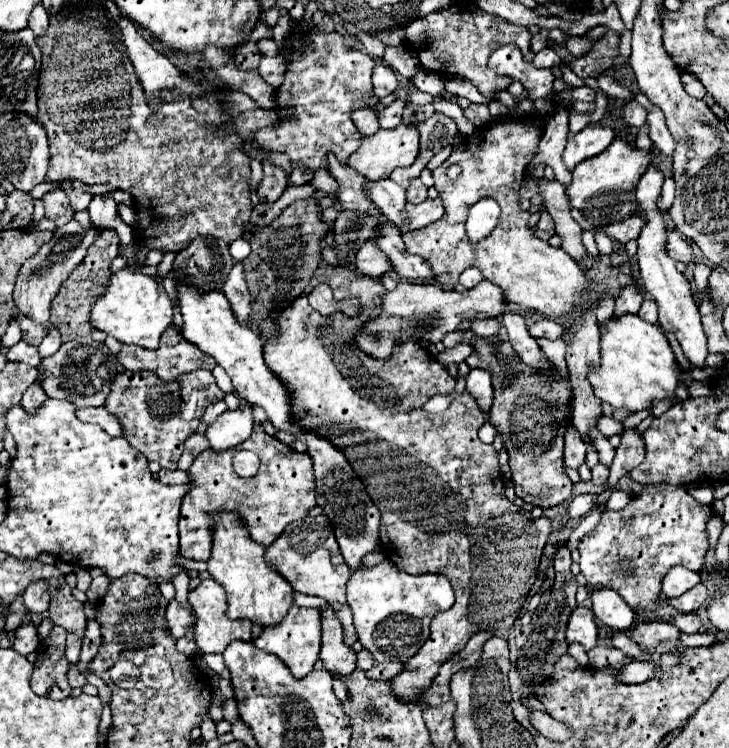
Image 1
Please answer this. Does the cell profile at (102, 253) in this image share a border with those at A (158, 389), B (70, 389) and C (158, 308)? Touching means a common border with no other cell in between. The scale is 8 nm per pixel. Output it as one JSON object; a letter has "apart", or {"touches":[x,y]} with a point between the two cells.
{"A":"apart","B":{"touches":[77,338]},"C":{"touches":[94,301]}}

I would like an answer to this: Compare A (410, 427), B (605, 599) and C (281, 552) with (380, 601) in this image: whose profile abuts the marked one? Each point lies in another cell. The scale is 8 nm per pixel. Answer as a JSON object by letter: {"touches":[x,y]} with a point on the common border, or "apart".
{"A":{"touches":[438,612]},"B":"apart","C":{"touches":[350,607]}}

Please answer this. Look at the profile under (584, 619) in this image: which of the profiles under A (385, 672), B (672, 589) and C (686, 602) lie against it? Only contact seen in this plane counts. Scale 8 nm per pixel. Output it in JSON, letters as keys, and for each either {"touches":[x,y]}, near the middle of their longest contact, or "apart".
{"A":"apart","B":"apart","C":"apart"}

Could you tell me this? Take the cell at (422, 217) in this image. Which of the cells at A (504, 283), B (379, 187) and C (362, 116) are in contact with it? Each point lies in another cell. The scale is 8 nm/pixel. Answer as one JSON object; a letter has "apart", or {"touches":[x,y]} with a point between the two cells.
{"A":{"touches":[433,221]},"B":{"touches":[406,216]},"C":"apart"}

